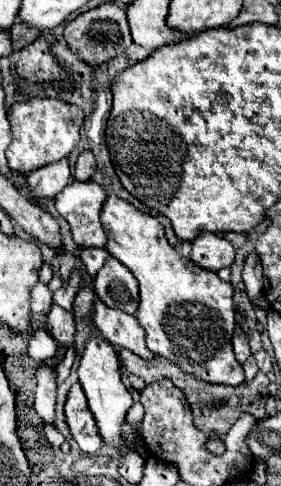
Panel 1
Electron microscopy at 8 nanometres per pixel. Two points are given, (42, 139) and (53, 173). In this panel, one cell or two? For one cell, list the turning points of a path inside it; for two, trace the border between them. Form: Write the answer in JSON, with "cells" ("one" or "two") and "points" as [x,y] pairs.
{"cells":"two","points":[[24,176],[35,169],[43,168],[48,166],[48,164],[59,162],[68,157]]}

